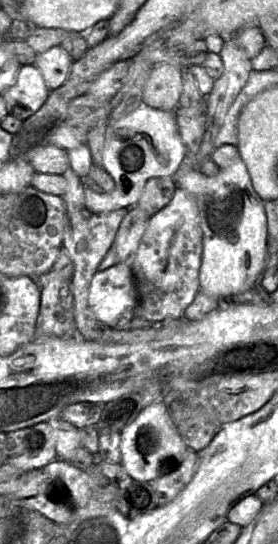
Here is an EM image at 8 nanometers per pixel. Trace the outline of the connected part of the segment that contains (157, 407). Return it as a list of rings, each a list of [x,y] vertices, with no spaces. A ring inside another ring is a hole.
[[[161,399],[143,409],[131,424],[120,432],[121,465],[133,480],[149,482],[152,479],[168,473],[169,468],[172,468],[175,463],[177,465],[183,461],[188,450],[190,449],[179,435],[175,423]]]

